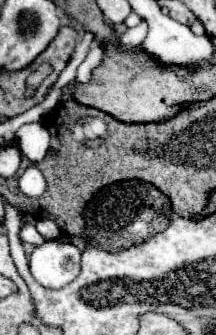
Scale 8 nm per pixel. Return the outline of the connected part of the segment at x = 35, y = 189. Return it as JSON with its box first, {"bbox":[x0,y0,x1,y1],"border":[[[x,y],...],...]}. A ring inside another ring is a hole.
{"bbox":[20,166,46,197],"border":[[[30,166],[20,176],[20,190],[29,197],[36,197],[46,190],[46,180],[36,166]]]}

